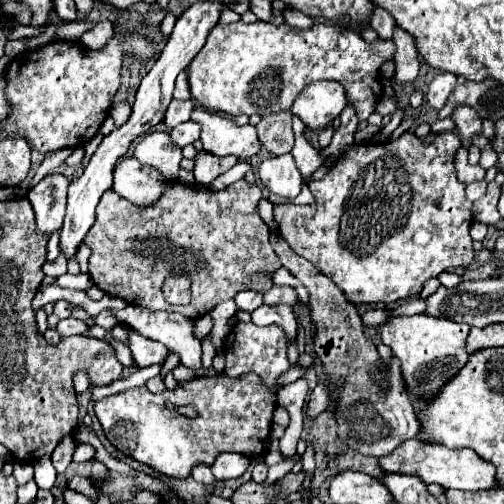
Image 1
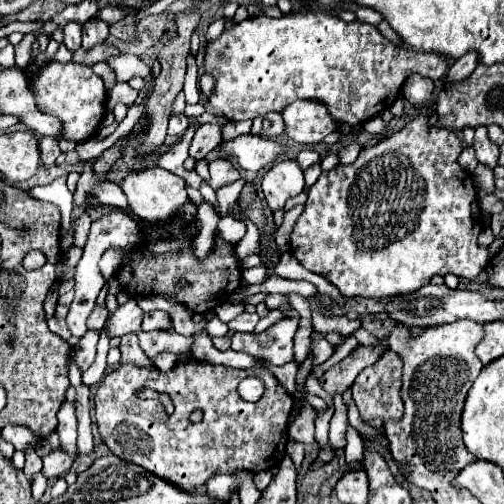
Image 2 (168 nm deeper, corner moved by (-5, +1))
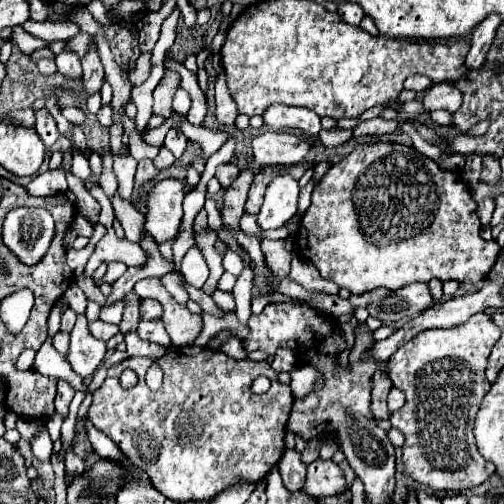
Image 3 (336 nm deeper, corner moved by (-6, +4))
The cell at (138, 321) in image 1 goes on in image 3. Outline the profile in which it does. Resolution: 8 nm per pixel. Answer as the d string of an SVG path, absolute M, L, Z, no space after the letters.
M144 298L140 302L140 318L142 320L154 320L162 316L162 306L158 302L154 302L152 298Z

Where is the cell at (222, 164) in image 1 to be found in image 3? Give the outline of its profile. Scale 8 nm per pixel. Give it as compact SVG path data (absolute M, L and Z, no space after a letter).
M220 164L216 168L216 178L218 178L220 186L226 190L234 182L234 178L238 176L238 172L240 172L240 168L236 164Z

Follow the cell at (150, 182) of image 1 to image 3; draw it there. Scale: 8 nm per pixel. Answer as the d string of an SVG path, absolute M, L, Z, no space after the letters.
M168 178L154 186L154 192L148 198L146 230L154 236L158 244L176 238L182 220L182 200L184 200L182 182Z

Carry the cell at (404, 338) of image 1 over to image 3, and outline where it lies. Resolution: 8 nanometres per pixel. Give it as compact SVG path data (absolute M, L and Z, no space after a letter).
M474 314L468 322L456 328L434 328L420 332L410 342L400 346L398 352L394 352L390 358L390 380L396 388L404 390L406 394L406 404L396 410L390 418L392 426L406 436L406 442L402 446L402 462L406 466L408 476L412 476L418 484L428 486L436 494L472 490L484 480L488 480L496 470L494 464L488 462L476 448L474 418L478 414L482 398L490 390L490 382L486 380L484 370L490 350L498 342L498 338L500 330L492 322L492 318L488 318L488 314Z

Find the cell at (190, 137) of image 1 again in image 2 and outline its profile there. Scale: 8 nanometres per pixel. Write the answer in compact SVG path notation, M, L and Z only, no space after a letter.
M201 125L197 131L195 131L195 137L191 141L191 149L189 149L189 155L195 157L195 159L201 159L205 157L209 151L213 151L221 141L221 125Z

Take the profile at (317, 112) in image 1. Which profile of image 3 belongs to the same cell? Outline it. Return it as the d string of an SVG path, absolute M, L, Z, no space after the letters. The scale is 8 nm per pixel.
M274 104L268 106L262 114L264 126L270 130L302 130L308 136L316 136L320 132L320 118L312 110L294 108L294 106L282 106Z

